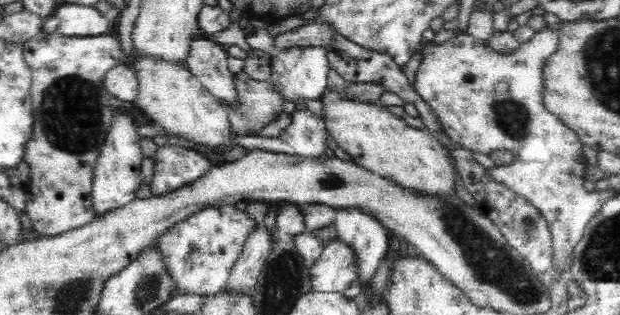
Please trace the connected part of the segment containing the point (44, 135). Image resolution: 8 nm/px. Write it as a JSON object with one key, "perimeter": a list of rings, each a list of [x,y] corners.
{"perimeter":[[[39,32],[22,44],[22,54],[32,70],[33,137],[27,142],[24,161],[30,167],[31,184],[25,193],[26,213],[37,236],[54,236],[81,227],[95,219],[91,207],[92,171],[115,112],[109,105],[112,95],[106,90],[104,77],[123,62],[118,36],[105,33],[89,37],[63,37]]]}

